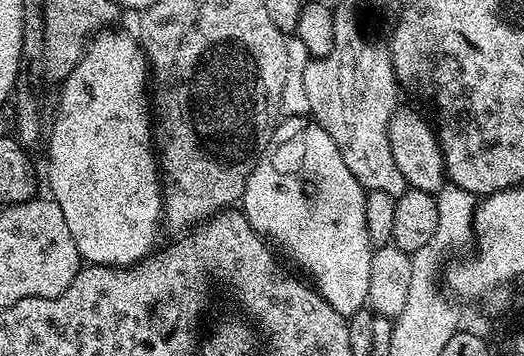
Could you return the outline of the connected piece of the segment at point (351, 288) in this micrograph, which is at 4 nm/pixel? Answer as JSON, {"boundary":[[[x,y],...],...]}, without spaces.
{"boundary":[[[285,116],[274,127],[265,151],[258,156],[255,170],[251,178],[247,178],[245,193],[240,198],[240,203],[245,204],[243,215],[251,227],[260,236],[268,237],[282,253],[285,251],[291,259],[297,260],[302,268],[300,271],[308,277],[312,287],[340,316],[346,318],[366,307],[369,298],[374,247],[367,238],[365,194],[355,174],[347,170],[339,146],[331,142],[331,134],[327,134],[323,126],[309,116]]]}

